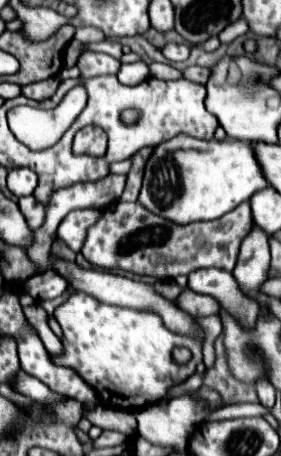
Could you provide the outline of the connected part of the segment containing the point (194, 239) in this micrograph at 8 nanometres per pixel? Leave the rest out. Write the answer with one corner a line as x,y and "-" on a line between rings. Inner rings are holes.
114,202
104,210
104,216
88,230
82,254
88,262
100,268
122,268
140,276
174,280
180,274
190,274
198,268
234,270
240,244
252,228
252,210
242,202
232,212
212,222
194,222
188,226
174,224
152,214
138,202

